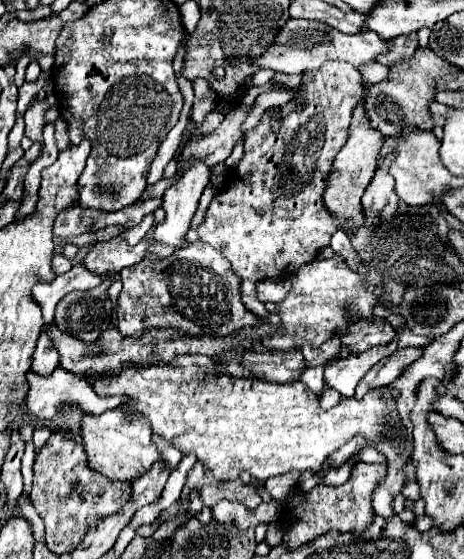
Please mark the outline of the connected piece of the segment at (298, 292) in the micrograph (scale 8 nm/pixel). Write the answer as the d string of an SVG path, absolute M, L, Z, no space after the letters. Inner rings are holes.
M334 255L332 259L326 259L326 261L314 259L312 263L302 265L292 277L292 287L290 287L286 299L276 303L276 311L278 311L282 323L272 337L262 341L262 345L282 349L282 351L294 351L296 349L294 343L298 343L298 349L302 349L302 345L306 345L306 341L308 341L318 347L320 343L330 339L336 329L344 331L344 317L346 317L346 309L342 307L344 301L354 305L354 313L360 319L370 319L374 299L378 299L378 297L368 293L364 289L362 281L364 281L364 277L354 273L352 269L348 269L348 265L338 255Z

